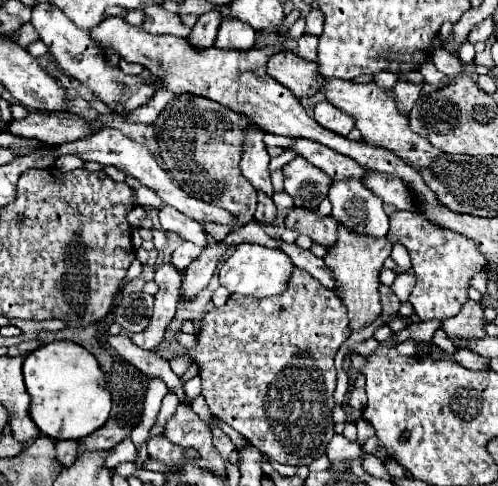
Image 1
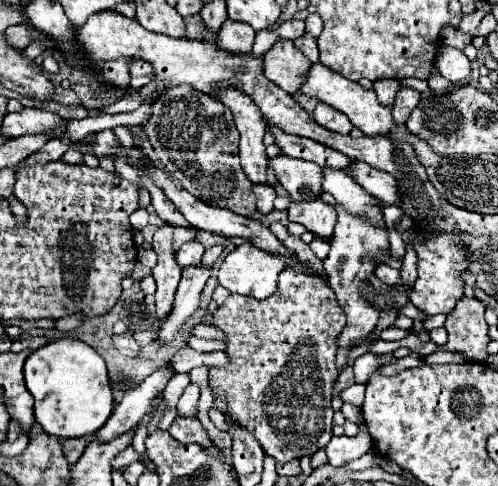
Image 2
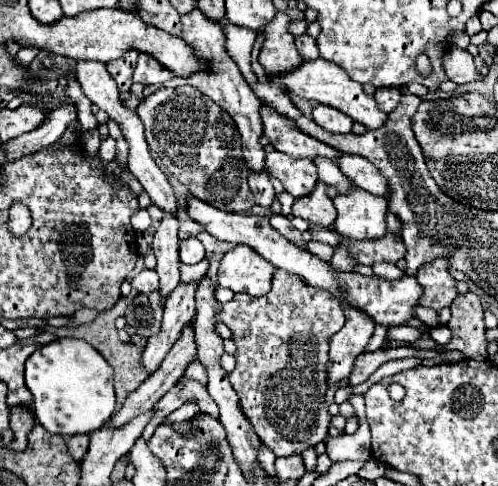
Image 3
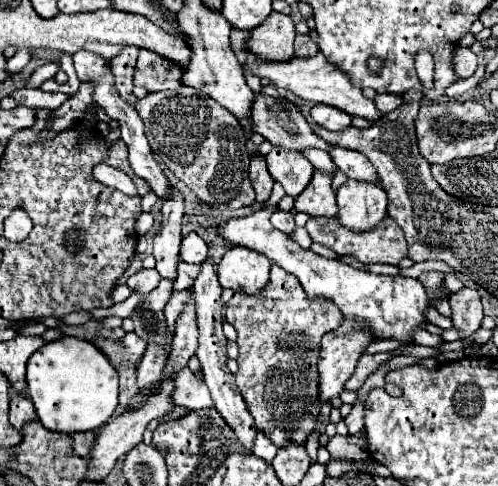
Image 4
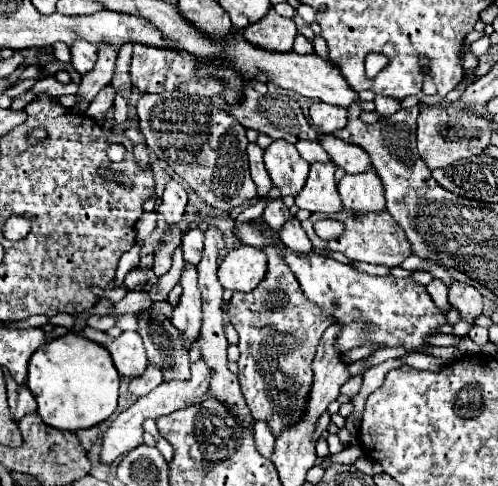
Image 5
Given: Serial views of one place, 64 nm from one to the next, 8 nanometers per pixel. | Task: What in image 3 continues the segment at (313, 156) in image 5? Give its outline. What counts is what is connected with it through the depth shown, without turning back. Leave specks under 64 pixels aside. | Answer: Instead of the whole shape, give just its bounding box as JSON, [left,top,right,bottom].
[314,160,354,194]

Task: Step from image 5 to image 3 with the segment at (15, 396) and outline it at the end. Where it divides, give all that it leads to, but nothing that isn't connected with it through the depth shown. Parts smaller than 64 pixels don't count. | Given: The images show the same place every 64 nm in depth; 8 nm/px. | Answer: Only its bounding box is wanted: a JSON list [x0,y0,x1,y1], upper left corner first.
[8,408,34,452]

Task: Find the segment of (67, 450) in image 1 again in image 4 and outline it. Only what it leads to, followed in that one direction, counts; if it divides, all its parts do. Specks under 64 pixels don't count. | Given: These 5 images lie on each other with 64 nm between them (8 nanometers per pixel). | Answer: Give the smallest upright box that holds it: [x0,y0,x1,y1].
[72,432,96,458]

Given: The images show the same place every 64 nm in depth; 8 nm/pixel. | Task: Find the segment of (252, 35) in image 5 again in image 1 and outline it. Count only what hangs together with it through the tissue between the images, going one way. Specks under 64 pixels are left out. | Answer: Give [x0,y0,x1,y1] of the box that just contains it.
[268,52,324,100]

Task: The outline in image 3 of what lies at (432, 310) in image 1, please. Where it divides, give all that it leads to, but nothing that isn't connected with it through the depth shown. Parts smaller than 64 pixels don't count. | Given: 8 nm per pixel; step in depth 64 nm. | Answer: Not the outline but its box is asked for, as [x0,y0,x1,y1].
[416,256,458,310]

